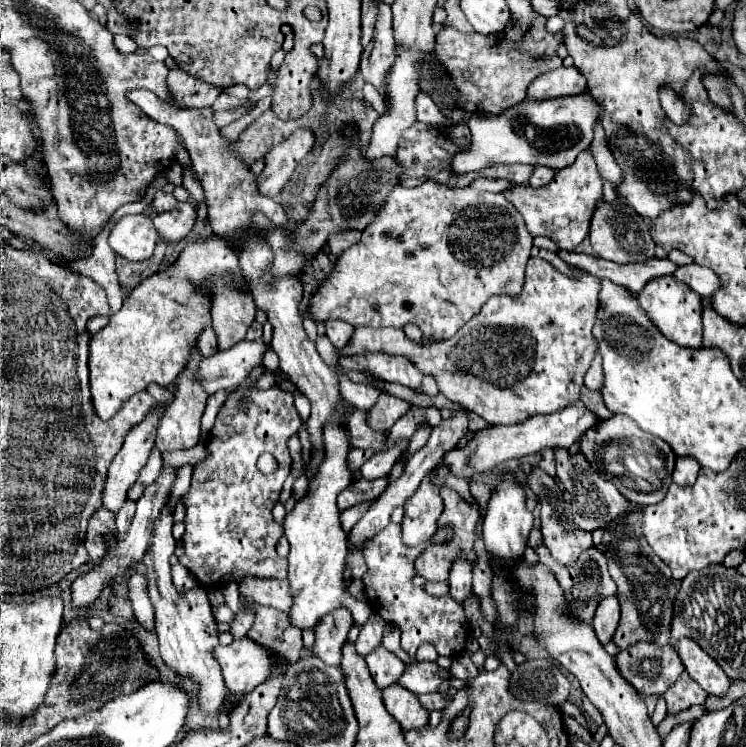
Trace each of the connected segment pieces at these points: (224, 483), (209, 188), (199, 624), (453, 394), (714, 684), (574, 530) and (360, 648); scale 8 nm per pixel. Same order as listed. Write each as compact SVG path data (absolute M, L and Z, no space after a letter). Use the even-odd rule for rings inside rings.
M250 387L246 393L228 395L210 431L208 457L194 467L192 485L184 497L186 531L182 535L184 555L180 563L196 577L200 587L220 589L230 581L240 583L248 575L260 579L288 577L286 559L276 553L282 525L272 519L272 507L292 465L286 441L292 433L298 433L300 425L292 393L280 387L266 391ZM242 395L250 397L248 411L236 407ZM262 453L272 453L278 461L278 469L270 475L260 473L256 467Z
M134 89L130 93L130 101L134 101L134 105L138 105L148 117L156 119L158 123L166 123L170 127L174 127L182 139L184 145L190 153L190 159L194 163L194 169L200 177L200 183L204 187L204 197L206 197L206 205L208 205L208 219L210 225L214 229L214 233L218 235L238 235L244 233L250 215L254 211L262 211L276 227L286 229L288 227L288 215L282 209L280 203L276 203L272 197L260 193L258 189L258 175L254 175L250 171L248 165L244 165L242 157L236 151L236 141L228 141L222 133L220 127L214 125L214 109L212 107L204 107L204 109L176 109L166 105L164 101L158 101L158 97L154 97L154 93L150 91L142 91L142 89Z
M168 501L160 515L154 519L152 539L150 545L142 557L142 563L146 567L148 575L148 597L154 605L154 619L156 619L156 633L160 639L160 655L164 663L174 669L180 675L190 675L200 683L200 709L204 715L218 715L222 701L226 697L226 687L222 681L220 663L214 657L214 649L218 647L218 631L216 621L212 617L212 605L208 601L208 595L204 589L200 589L200 595L196 589L190 589L186 593L180 593L170 575L170 555L176 549L176 539L172 537L172 523L174 523L174 511L170 509Z
M532 257L528 261L528 267L526 267L526 283L524 283L524 289L518 297L492 297L484 307L482 307L482 313L478 313L478 317L474 317L474 321L470 321L470 325L464 325L462 329L458 329L458 333L446 341L438 341L434 345L418 345L418 343L412 343L410 339L406 339L406 335L402 333L402 329L392 329L392 327L386 327L386 329L374 329L374 327L364 327L364 325L358 325L354 327L354 333L348 341L348 345L340 351L344 357L352 357L352 355L366 355L366 353L388 353L388 355L400 355L400 357L406 357L418 371L422 371L424 375L432 375L436 379L436 385L440 389L440 393L452 401L452 403L458 403L462 407L466 407L468 411L474 411L476 415L480 415L482 419L486 419L488 423L492 425L516 425L516 423L522 423L526 419L530 419L534 413L554 413L558 409L564 409L566 405L575 403L579 400L580 389L584 385L584 375L590 367L590 361L594 359L594 353L598 349L598 341L594 339L592 335L592 327L596 323L596 311L598 311L598 293L600 293L600 279L586 273L584 277L580 279L568 279L566 275L558 273L548 261L544 259L538 259L538 257Z
M682 641L676 645L676 651L684 663L686 673L708 693L716 697L724 697L730 687L730 679L720 669L720 665L706 655L694 641Z
M534 469L534 473L528 475L528 487L538 495L540 503L542 503L542 515L540 515L540 519L542 519L542 527L540 527L540 529L542 529L542 543L548 547L550 555L552 555L558 563L562 563L562 565L566 565L566 567L574 565L574 563L578 561L578 557L580 557L586 549L590 549L590 547L594 545L590 531L578 529L578 527L574 525L572 509L570 509L570 505L562 499L562 491L558 489L556 481L554 481L548 473L544 473L542 469Z
M372 613L370 619L368 619L368 623L364 623L360 627L360 635L358 635L356 643L354 643L358 655L364 657L364 655L368 655L370 651L374 651L380 645L384 627L386 627L386 623L382 621L382 617L378 617L378 613Z

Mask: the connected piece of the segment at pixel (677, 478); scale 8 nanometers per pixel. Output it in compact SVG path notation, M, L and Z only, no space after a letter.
M678 457L672 479L678 485L692 485L698 477L698 471L700 471L698 461L694 461L692 457Z

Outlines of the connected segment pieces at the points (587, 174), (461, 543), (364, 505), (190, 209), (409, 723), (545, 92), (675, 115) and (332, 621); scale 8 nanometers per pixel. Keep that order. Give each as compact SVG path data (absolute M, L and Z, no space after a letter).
M582 151L572 165L556 171L554 179L548 185L544 187L514 185L512 189L504 191L504 195L522 215L526 229L532 237L542 235L552 239L560 249L574 251L588 235L590 217L594 213L596 201L602 197L602 177L598 173L598 167L594 165L592 153Z
M448 487L440 489L440 497L444 501L444 511L442 511L442 515L438 519L438 529L450 527L452 529L452 537L446 539L444 543L440 543L440 545L430 545L428 549L424 549L420 553L420 559L416 559L416 563L414 563L416 565L416 573L422 575L426 581L448 581L450 569L452 569L454 561L460 559L460 557L464 557L472 567L478 563L478 555L474 551L474 543L478 539L476 527L478 527L480 517L482 517L478 499L474 499L472 503L468 503L464 497L460 497L456 491L452 491Z
M362 501L362 503L358 503L358 505L354 505L354 507L346 509L346 511L342 511L340 523L342 523L342 529L346 533L350 533L350 529L362 519L362 513L366 513L366 509L370 509L368 505L370 505L370 501Z
M178 203L176 209L154 217L158 235L170 243L182 241L196 223L196 207L192 203Z
M394 683L382 691L382 699L392 717L402 725L404 731L420 729L428 723L428 711L420 705L418 697Z
M558 67L534 79L528 89L528 97L546 99L546 97L562 97L562 95L580 95L584 93L586 87L588 81L576 67Z
M666 87L666 89L660 91L660 103L662 103L664 111L668 113L670 121L674 121L674 123L678 123L678 125L686 121L690 109L686 107L686 103L682 101L680 95L676 95L674 91L670 91L670 89Z
M338 607L326 613L314 627L316 643L312 647L314 655L320 657L326 665L340 665L342 647L346 645L348 631L354 625L352 613L346 607Z

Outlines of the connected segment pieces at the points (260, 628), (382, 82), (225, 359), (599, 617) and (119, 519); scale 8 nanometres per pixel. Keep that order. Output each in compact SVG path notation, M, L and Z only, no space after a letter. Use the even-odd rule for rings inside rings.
M258 603L244 605L254 613L254 625L248 631L252 641L280 653L288 663L294 663L302 653L302 629L290 623L290 617L284 611L274 607L264 607Z
M380 3L374 35L362 53L360 73L364 81L372 83L378 89L384 101L388 97L386 85L394 61L396 61L396 45L394 45L394 31L392 31L392 13L390 13L390 5Z
M264 339L240 341L228 351L218 351L216 355L202 359L196 367L196 379L208 395L218 389L236 389L252 369L262 365L266 351L268 343L264 343Z
M606 597L602 599L602 603L598 605L594 619L592 619L592 627L596 631L596 637L602 645L610 643L614 637L614 631L618 627L620 621L620 605L616 597Z
M126 499L124 505L120 507L120 511L116 513L116 527L120 533L124 533L130 527L130 521L134 519L134 509L136 509L136 503Z

